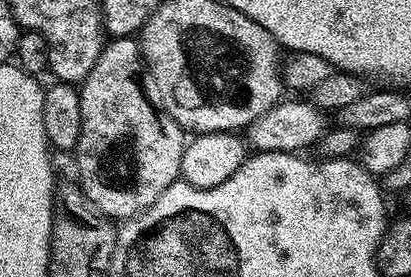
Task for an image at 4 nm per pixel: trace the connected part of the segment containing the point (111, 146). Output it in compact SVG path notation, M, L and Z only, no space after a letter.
M130 37L128 39L114 39L110 38L106 42L105 47L99 53L99 61L95 61L95 65L91 69L91 73L87 73L87 77L81 80L79 90L81 93L81 116L83 117L83 129L79 129L79 141L75 148L75 156L77 155L77 175L81 178L80 190L83 192L86 200L102 216L108 217L114 221L132 220L134 215L140 215L142 211L146 211L153 202L159 197L159 193L163 193L163 189L167 189L173 183L178 182L181 173L181 158L185 152L185 145L187 142L186 132L177 123L166 121L159 114L156 107L149 102L148 94L137 84L137 70L140 72L143 67L143 60L141 57L141 48L136 38Z

